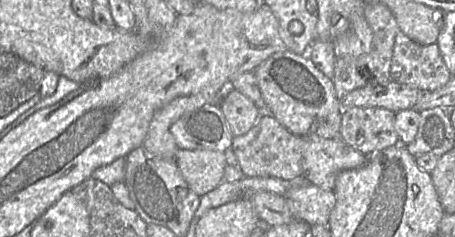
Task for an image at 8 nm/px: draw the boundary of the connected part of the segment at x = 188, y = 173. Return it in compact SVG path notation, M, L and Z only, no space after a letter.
M178 149L174 159L189 188L198 196L213 190L224 180L227 163L223 152Z

